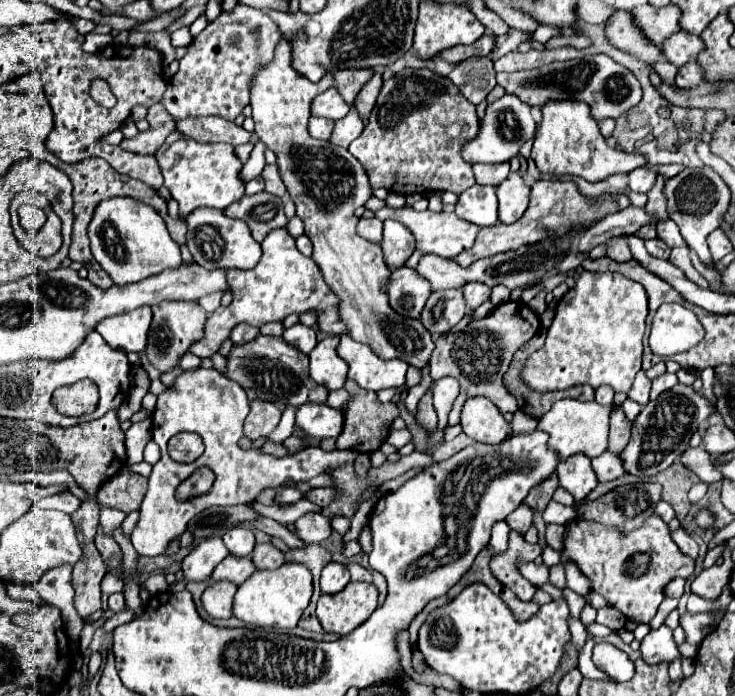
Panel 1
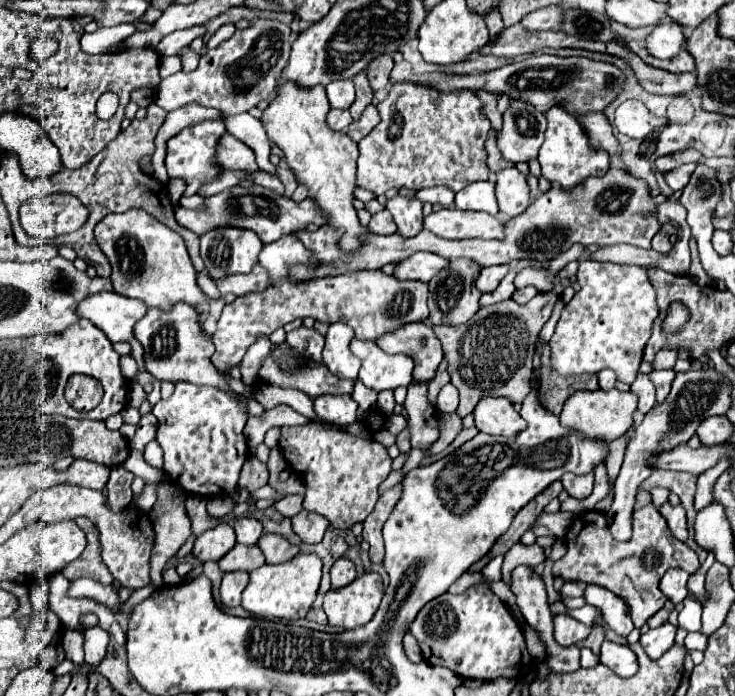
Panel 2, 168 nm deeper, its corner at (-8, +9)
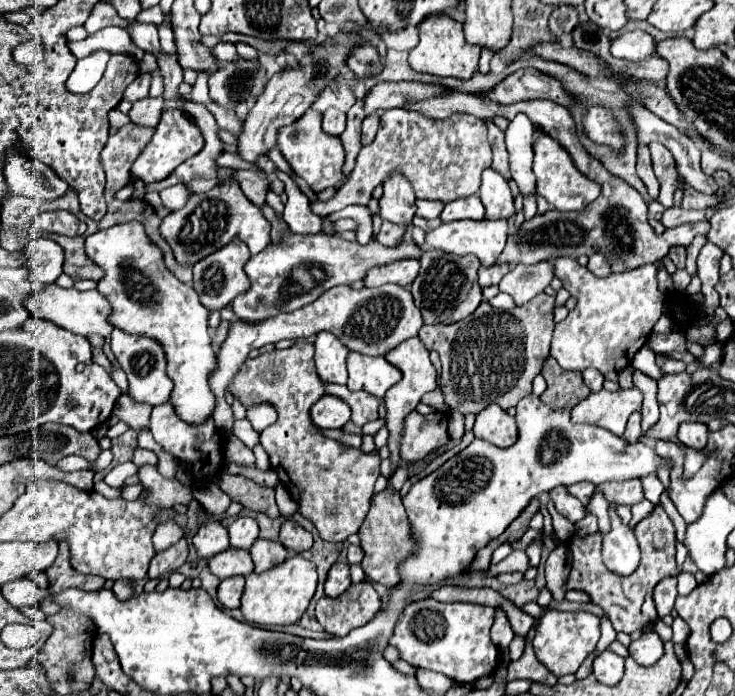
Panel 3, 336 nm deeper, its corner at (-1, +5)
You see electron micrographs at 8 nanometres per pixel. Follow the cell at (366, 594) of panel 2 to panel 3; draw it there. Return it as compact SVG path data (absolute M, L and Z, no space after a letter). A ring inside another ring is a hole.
M363 581L351 585L343 595L337 599L321 597L317 601L317 621L321 627L335 635L345 637L351 629L367 625L369 619L381 609L381 599L371 583Z

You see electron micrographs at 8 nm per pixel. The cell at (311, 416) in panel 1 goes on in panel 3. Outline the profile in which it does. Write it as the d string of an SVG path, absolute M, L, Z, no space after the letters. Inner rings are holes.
M325 395L311 407L311 419L319 429L341 429L351 417L349 405L339 397Z

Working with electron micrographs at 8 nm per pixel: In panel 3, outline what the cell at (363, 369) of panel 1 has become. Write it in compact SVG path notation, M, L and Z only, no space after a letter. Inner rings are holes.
M353 351L347 357L347 371L347 387L351 391L367 391L379 399L383 399L389 387L401 381L401 371L385 361L385 357L369 357Z

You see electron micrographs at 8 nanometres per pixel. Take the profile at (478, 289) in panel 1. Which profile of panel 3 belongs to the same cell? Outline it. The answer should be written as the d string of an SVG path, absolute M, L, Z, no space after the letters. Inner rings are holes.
M495 263L491 267L481 267L479 269L479 285L481 287L497 285L507 271L509 271L509 265L507 263Z

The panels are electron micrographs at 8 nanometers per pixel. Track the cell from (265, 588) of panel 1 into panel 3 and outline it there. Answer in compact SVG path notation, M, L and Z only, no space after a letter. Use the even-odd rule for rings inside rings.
M301 555L287 557L281 565L265 573L249 573L241 597L241 611L247 623L253 625L293 625L305 613L317 587L317 569Z

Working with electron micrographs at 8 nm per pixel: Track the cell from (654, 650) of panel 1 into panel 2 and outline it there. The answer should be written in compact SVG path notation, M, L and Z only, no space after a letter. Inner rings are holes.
M664 623L664 625L644 633L640 637L640 645L644 647L644 651L650 659L658 659L674 645L674 635L676 635L676 627L672 623Z

